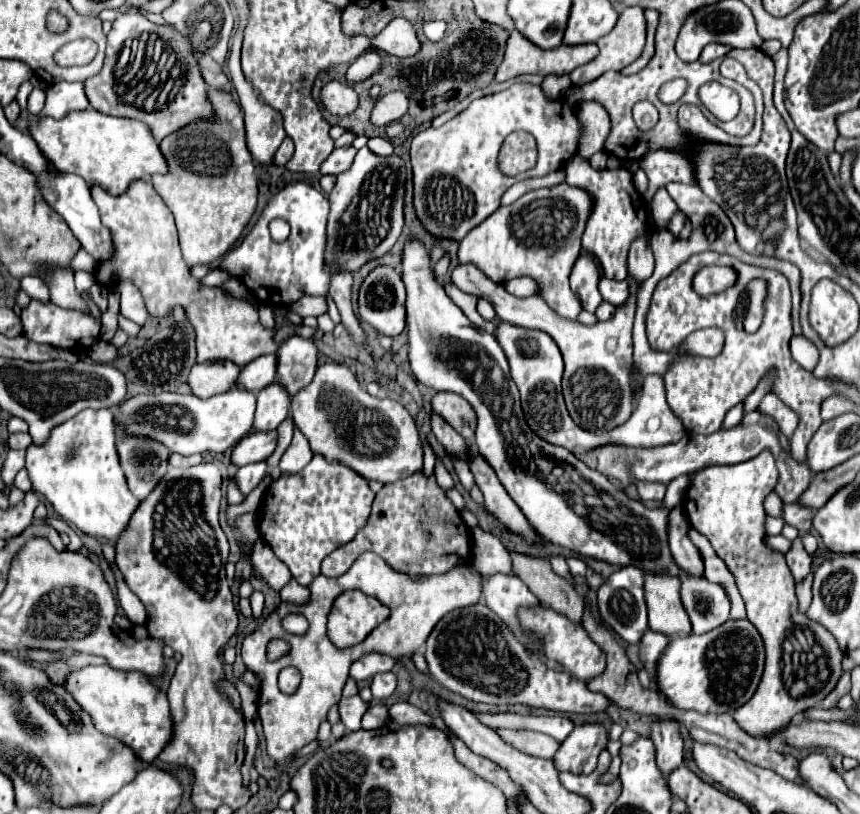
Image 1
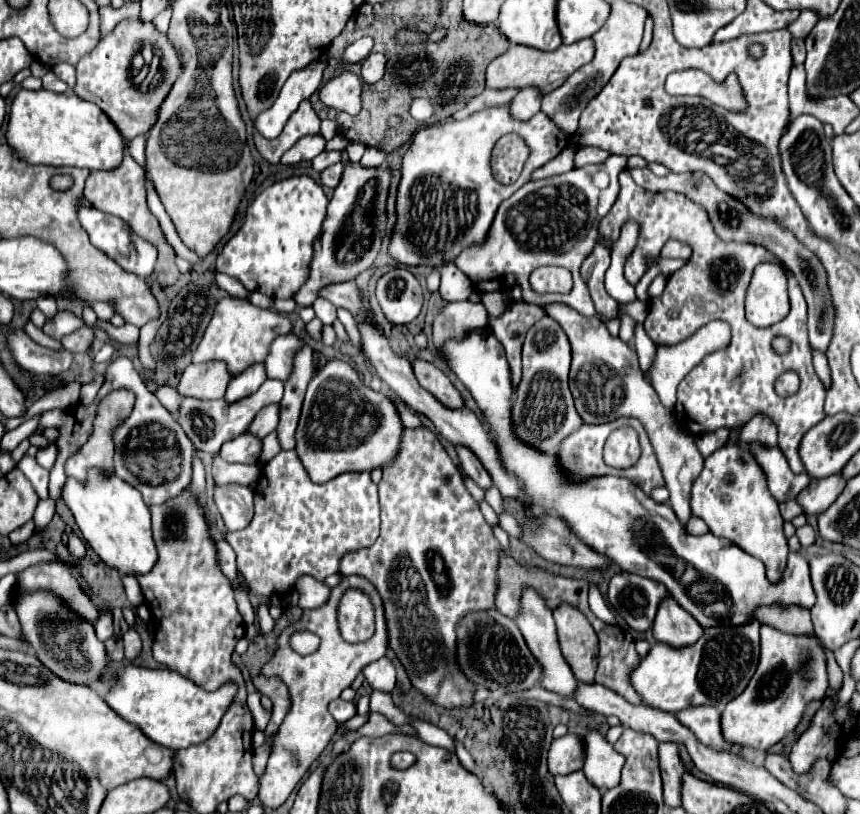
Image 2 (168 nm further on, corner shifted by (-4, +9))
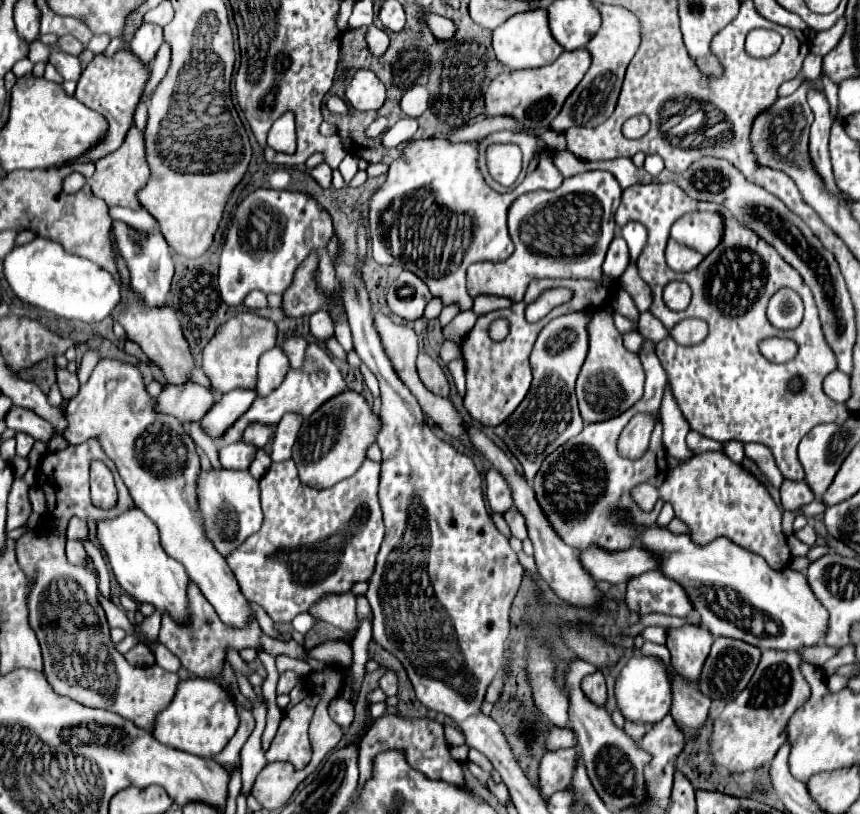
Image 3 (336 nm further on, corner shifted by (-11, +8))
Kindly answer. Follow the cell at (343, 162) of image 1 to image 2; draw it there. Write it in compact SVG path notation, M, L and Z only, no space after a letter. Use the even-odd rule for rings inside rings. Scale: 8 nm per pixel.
M331 151L331 153L319 153L311 163L313 163L313 169L315 171L323 171L323 169L327 169L329 165L333 165L333 163L339 163L339 159L341 159L341 153L337 153L337 151Z

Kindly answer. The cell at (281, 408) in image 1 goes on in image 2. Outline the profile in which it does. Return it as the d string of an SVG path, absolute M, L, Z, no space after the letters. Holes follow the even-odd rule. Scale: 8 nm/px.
M267 405L265 409L261 409L257 413L257 417L253 419L253 423L249 425L247 431L253 433L255 437L263 439L277 429L277 421L279 421L279 405Z

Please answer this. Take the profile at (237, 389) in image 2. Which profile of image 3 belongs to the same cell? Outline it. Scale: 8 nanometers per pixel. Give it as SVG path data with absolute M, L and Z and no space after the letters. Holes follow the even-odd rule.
M236 388L224 396L220 396L220 400L212 406L212 410L202 418L202 428L212 436L218 438L220 434L224 434L224 430L236 422L236 418L240 418L240 414L244 414L244 410L248 410L248 406L252 406L252 402L256 400L256 390L252 388Z

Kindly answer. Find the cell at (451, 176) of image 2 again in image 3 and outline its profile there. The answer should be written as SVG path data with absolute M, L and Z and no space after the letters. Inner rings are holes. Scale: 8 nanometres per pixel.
M426 138L426 140L410 140L404 148L404 154L394 160L390 164L390 170L388 170L388 178L386 182L378 188L378 192L370 198L370 238L372 238L372 256L378 264L384 264L384 266L390 266L390 264L398 264L402 266L404 270L410 270L414 272L418 278L422 278L426 282L426 286L430 288L430 292L434 296L440 296L444 304L450 304L450 302L456 302L460 304L462 310L470 310L472 308L472 298L468 296L466 292L466 268L472 264L472 262L480 262L480 260L504 260L512 254L514 246L510 242L510 236L508 236L508 228L506 228L506 212L508 212L508 206L522 194L526 192L532 192L532 190L554 190L556 186L560 186L560 182L564 180L564 176L560 174L560 170L554 166L554 160L552 160L552 154L554 150L546 148L542 152L538 152L532 160L530 160L530 166L528 166L528 174L526 174L526 180L512 192L506 192L506 194L500 194L496 190L492 190L486 182L484 182L484 176L478 172L478 142L450 142L446 138Z

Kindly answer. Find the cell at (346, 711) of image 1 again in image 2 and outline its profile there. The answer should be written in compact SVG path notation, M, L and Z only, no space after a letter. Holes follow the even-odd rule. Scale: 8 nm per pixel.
M335 699L335 701L329 703L329 713L335 717L335 721L337 721L339 725L343 725L347 719L351 719L351 717L357 713L357 709L355 709L353 701Z

